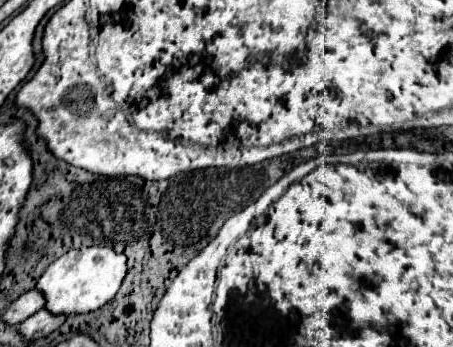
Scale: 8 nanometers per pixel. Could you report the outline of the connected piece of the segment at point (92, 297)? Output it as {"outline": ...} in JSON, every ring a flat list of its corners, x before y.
{"outline":[[89,246,69,250,59,260,55,260,37,282,37,288,45,294,47,300,45,308,51,308,51,312,65,312,67,316,71,316,93,312,105,306,117,294,127,274,125,262,127,258,123,254,117,254,113,248]]}

